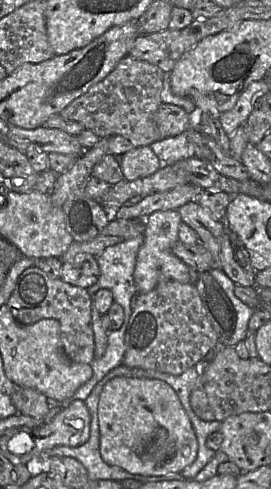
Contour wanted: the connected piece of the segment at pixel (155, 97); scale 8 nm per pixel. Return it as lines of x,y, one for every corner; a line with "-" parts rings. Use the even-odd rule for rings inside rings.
126,56
103,80
73,100
59,114
65,119
81,123
85,129
91,130
99,138
120,135
127,138
135,148
150,146
152,143
163,139
153,120
154,113
162,103
163,73
156,65

